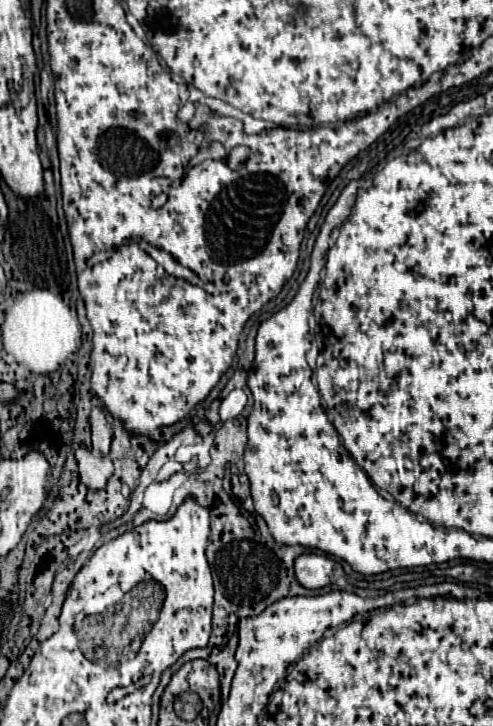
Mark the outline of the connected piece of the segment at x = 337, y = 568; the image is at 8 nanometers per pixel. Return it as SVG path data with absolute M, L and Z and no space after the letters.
M303 554L295 560L295 576L303 588L319 590L336 582L343 576L341 564L327 556L319 554Z

